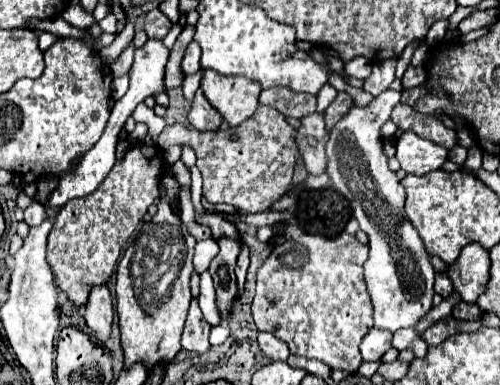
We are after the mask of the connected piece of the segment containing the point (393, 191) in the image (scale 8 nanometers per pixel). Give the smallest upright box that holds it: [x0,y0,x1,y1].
[327,90,435,332]

